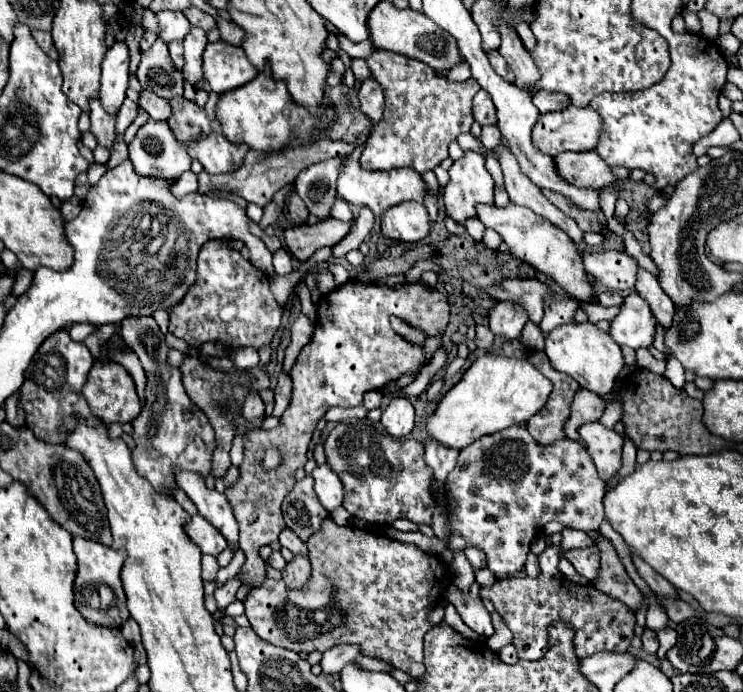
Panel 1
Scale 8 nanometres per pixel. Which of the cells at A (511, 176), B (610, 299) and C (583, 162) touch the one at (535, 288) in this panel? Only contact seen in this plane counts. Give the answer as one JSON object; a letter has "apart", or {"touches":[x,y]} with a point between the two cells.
{"A":"apart","B":"apart","C":"apart"}

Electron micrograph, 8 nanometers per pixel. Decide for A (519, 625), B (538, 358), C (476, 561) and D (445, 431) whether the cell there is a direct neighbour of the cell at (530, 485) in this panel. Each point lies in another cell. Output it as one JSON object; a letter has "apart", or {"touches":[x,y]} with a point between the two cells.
{"A":{"touches":[506,577]},"B":{"touches":[536,440]},"C":{"touches":[481,551]},"D":{"touches":[492,433]}}

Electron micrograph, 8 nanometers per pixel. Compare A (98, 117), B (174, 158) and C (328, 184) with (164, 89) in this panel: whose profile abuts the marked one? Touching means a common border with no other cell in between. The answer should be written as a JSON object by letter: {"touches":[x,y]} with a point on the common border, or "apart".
{"A":"apart","B":"apart","C":"apart"}

